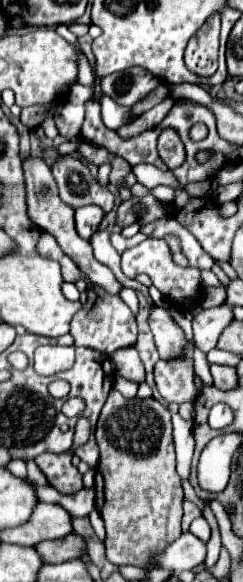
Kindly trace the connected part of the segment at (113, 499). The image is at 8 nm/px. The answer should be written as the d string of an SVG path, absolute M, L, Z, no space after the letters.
M111 392L95 430L101 460L95 474L97 510L105 520L107 560L115 566L147 566L153 554L181 534L183 488L175 470L169 410L155 398L127 400Z

